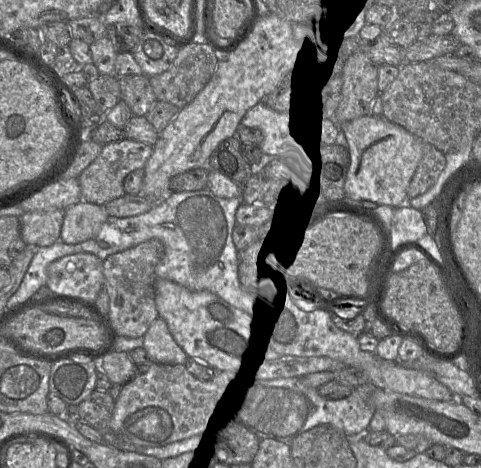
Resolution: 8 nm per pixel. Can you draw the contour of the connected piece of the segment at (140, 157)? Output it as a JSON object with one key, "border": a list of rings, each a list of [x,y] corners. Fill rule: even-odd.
{"border":[[[126,137],[104,144],[97,158],[78,177],[81,200],[87,203],[105,205],[126,194],[124,191],[125,177],[136,169],[143,169],[152,152],[153,146]]]}

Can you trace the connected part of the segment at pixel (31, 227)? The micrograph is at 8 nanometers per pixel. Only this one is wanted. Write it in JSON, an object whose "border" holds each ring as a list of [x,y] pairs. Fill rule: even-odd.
{"border":[[[65,209],[26,212],[20,217],[20,237],[26,245],[51,246],[60,240]]]}

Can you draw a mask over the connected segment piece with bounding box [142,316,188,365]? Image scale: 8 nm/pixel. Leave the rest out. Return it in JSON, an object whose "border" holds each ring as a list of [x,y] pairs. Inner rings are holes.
{"border":[[[157,317],[143,336],[143,346],[150,363],[184,364],[188,356],[174,340],[164,319]]]}

